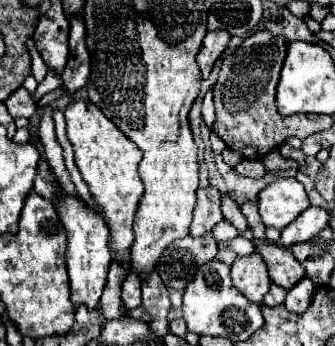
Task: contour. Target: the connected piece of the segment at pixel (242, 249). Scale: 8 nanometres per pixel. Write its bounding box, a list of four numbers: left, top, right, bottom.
[219,237,255,255]

